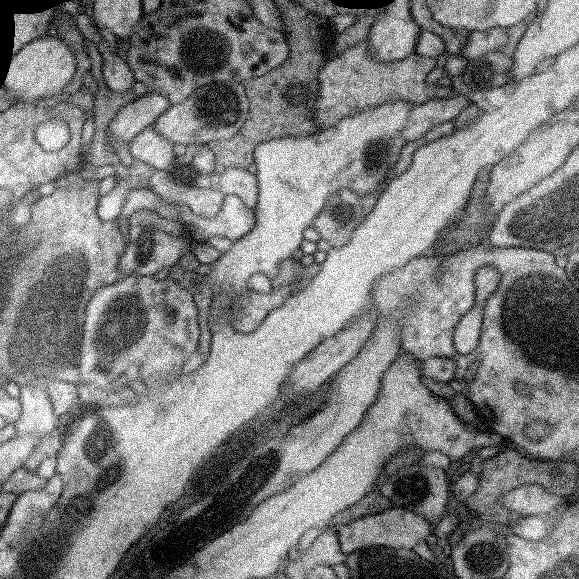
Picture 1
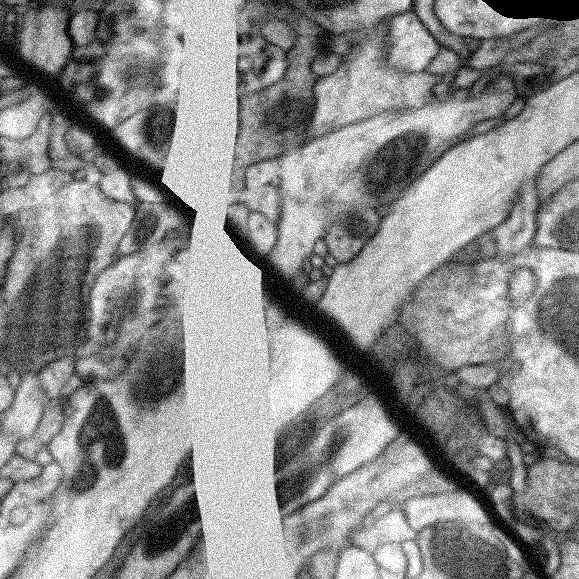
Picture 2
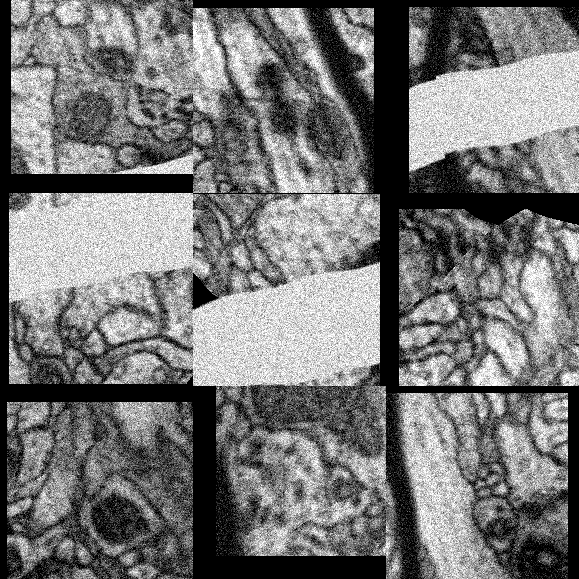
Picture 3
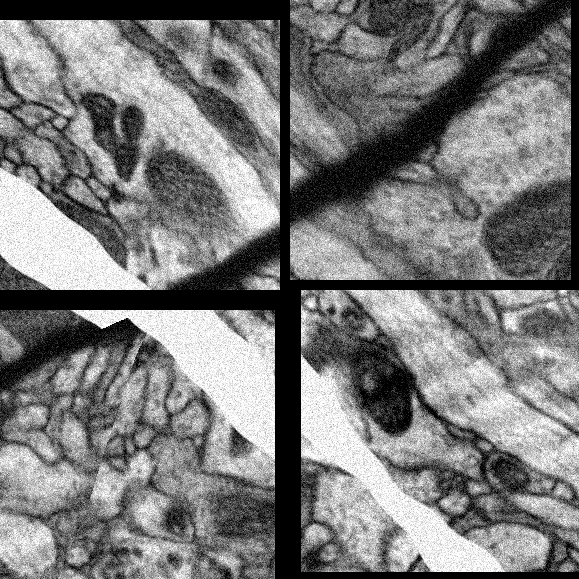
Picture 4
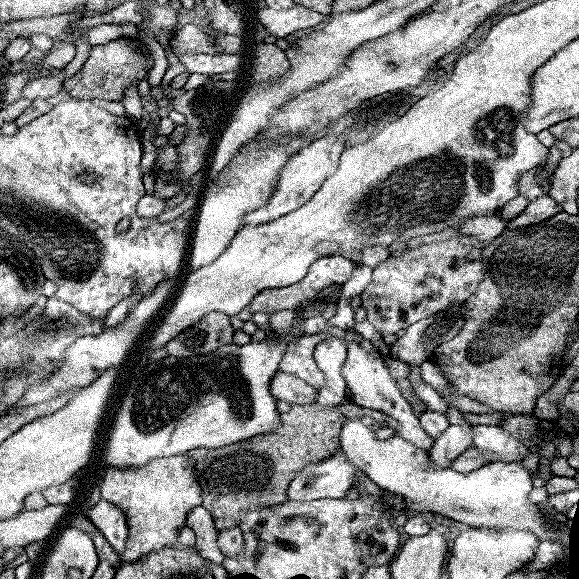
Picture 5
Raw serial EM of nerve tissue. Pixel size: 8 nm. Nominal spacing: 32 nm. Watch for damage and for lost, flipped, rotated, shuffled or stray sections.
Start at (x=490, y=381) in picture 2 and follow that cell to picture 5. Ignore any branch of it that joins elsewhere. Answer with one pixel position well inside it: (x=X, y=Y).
(x=148, y=206)

